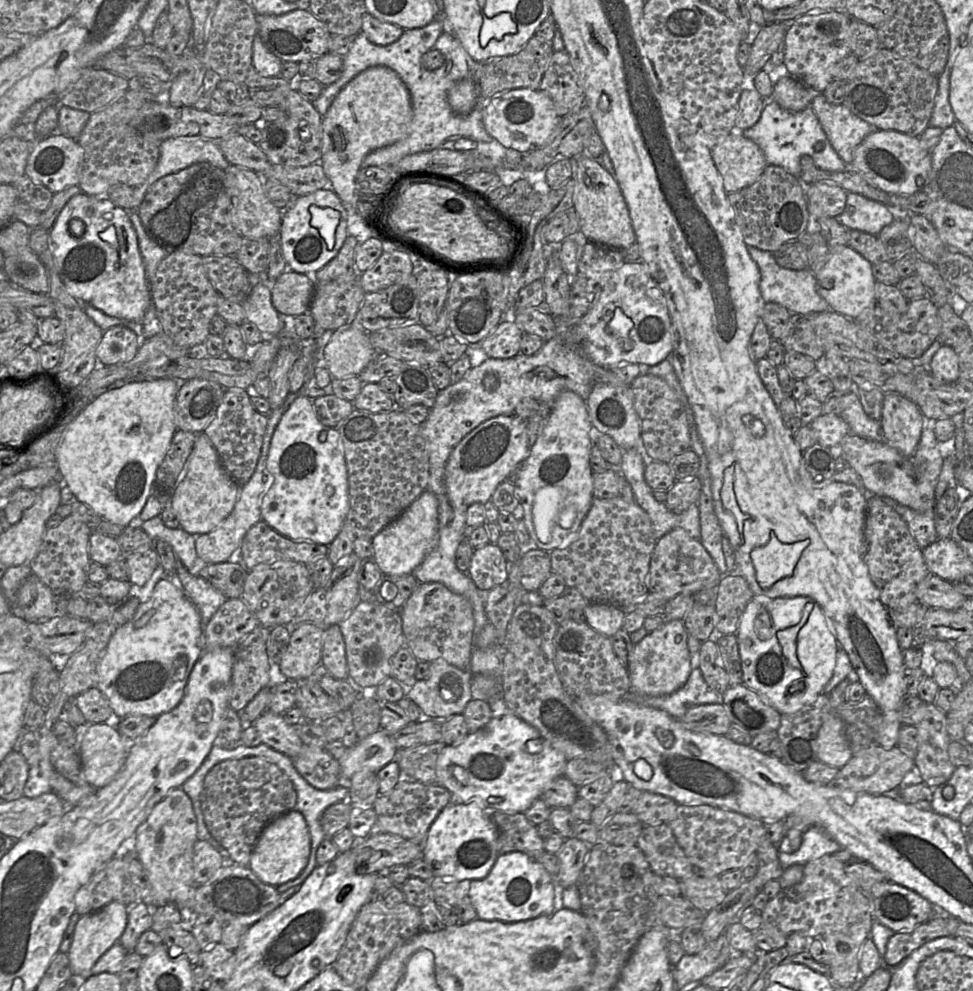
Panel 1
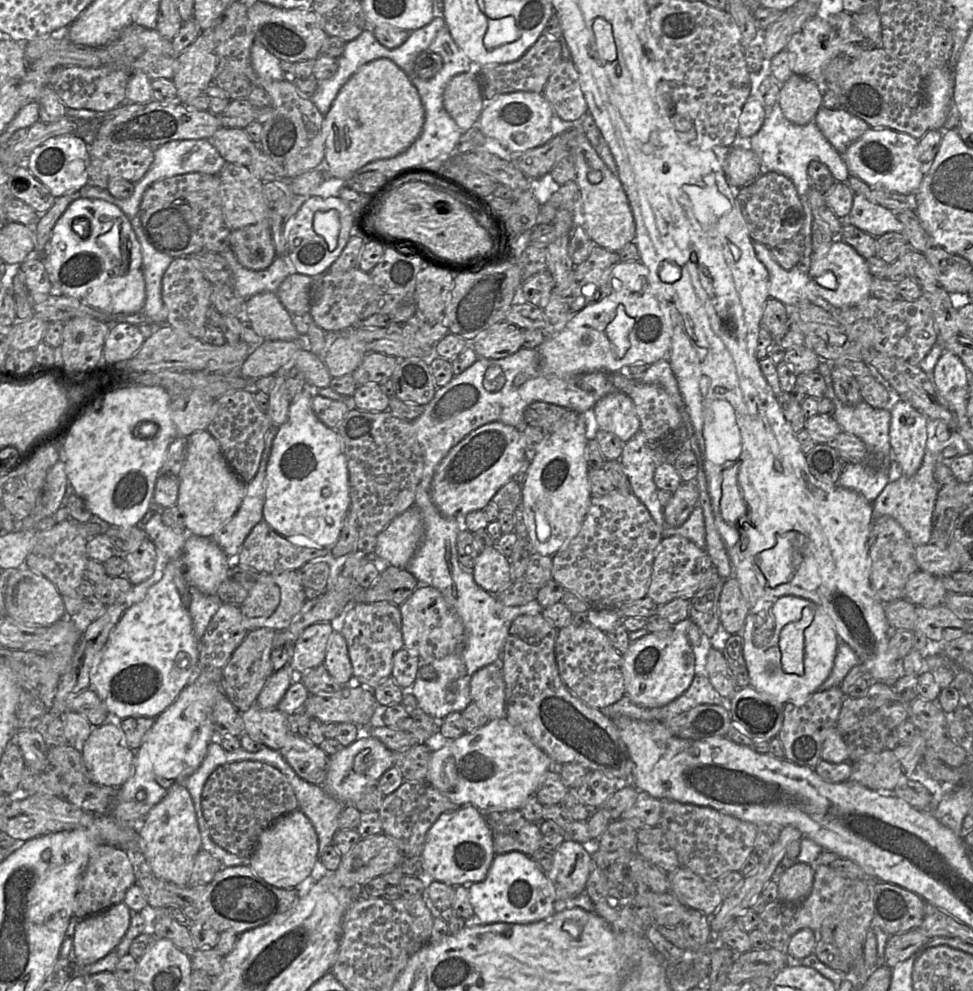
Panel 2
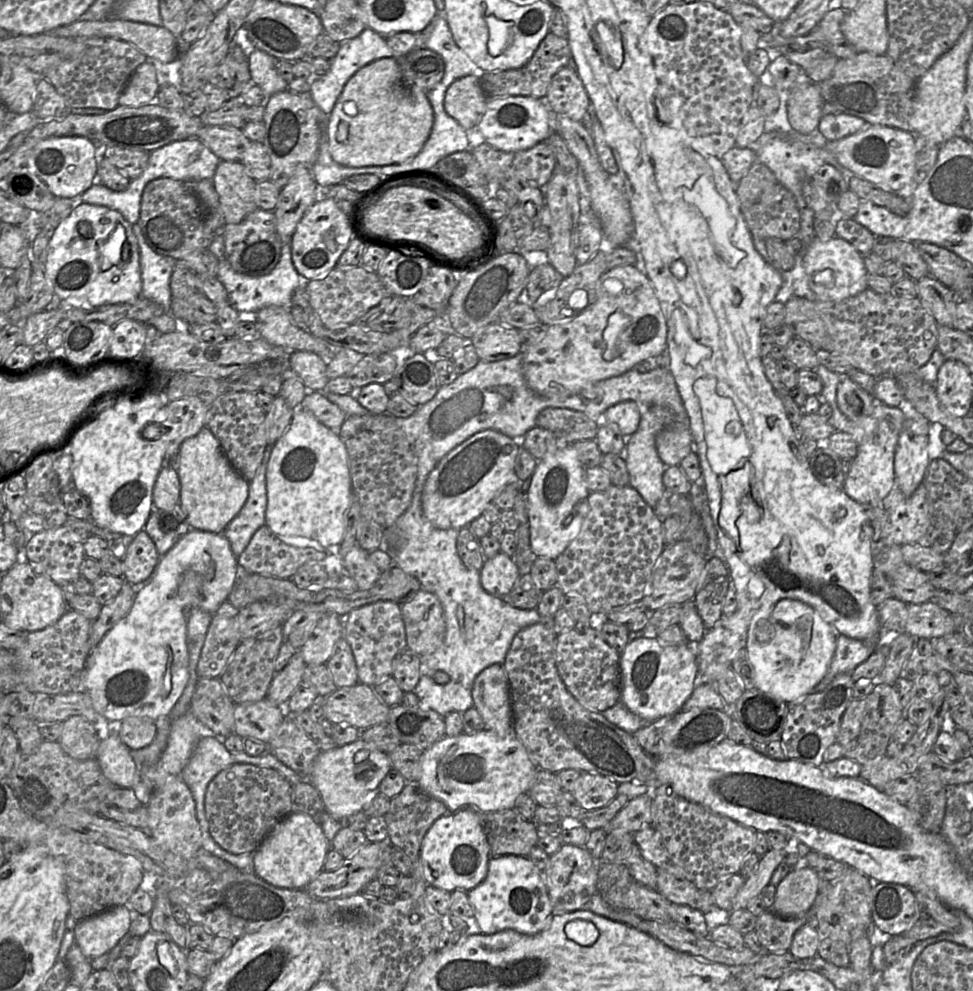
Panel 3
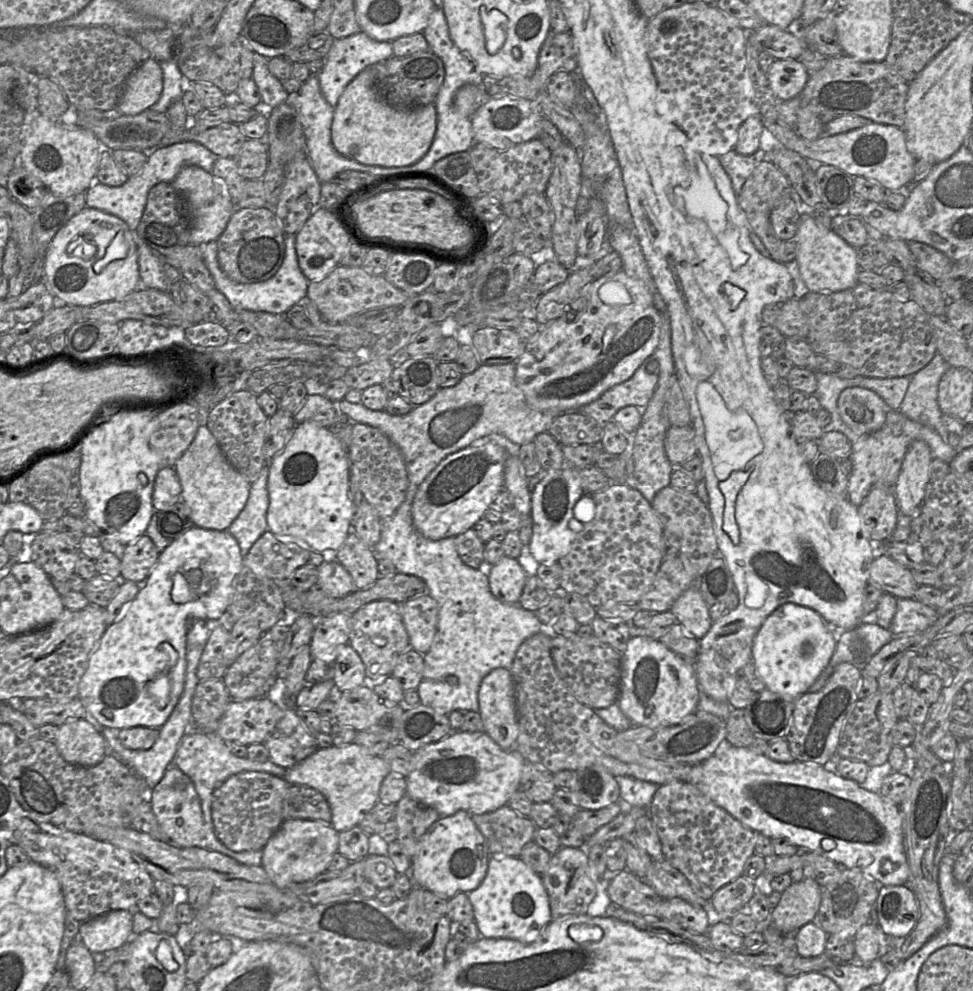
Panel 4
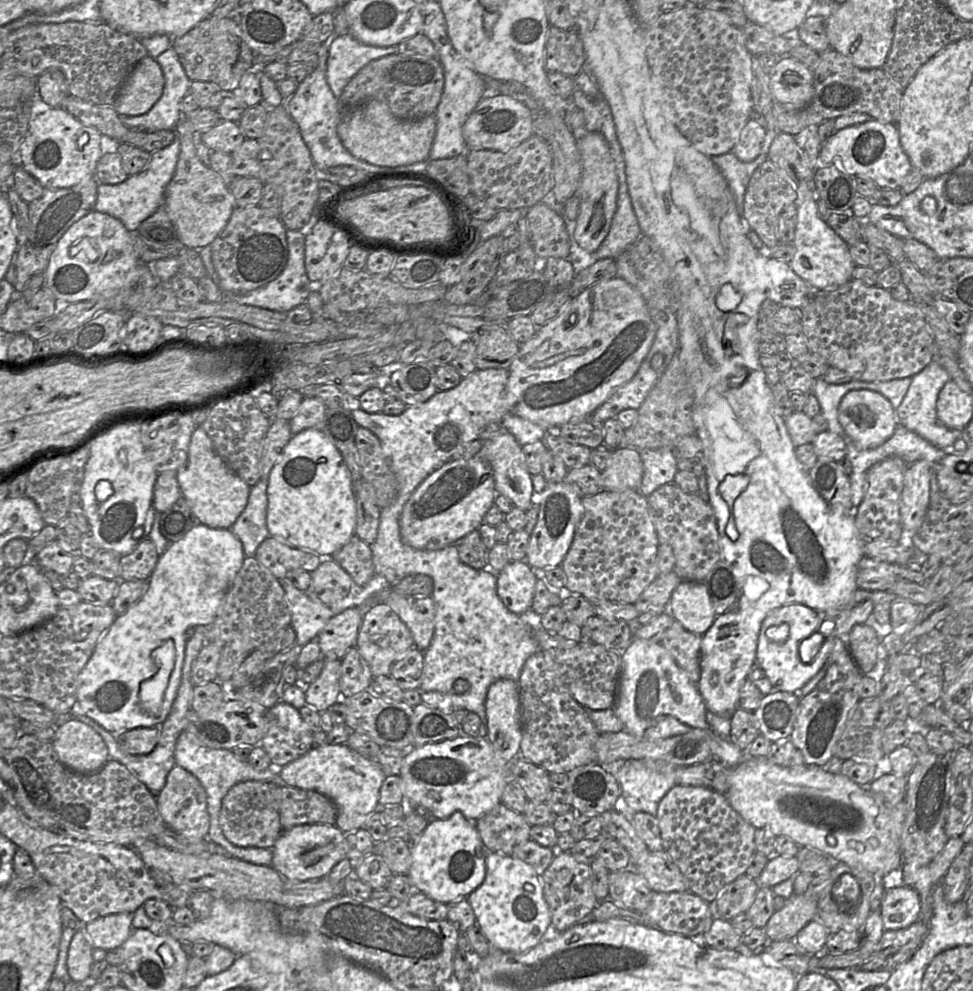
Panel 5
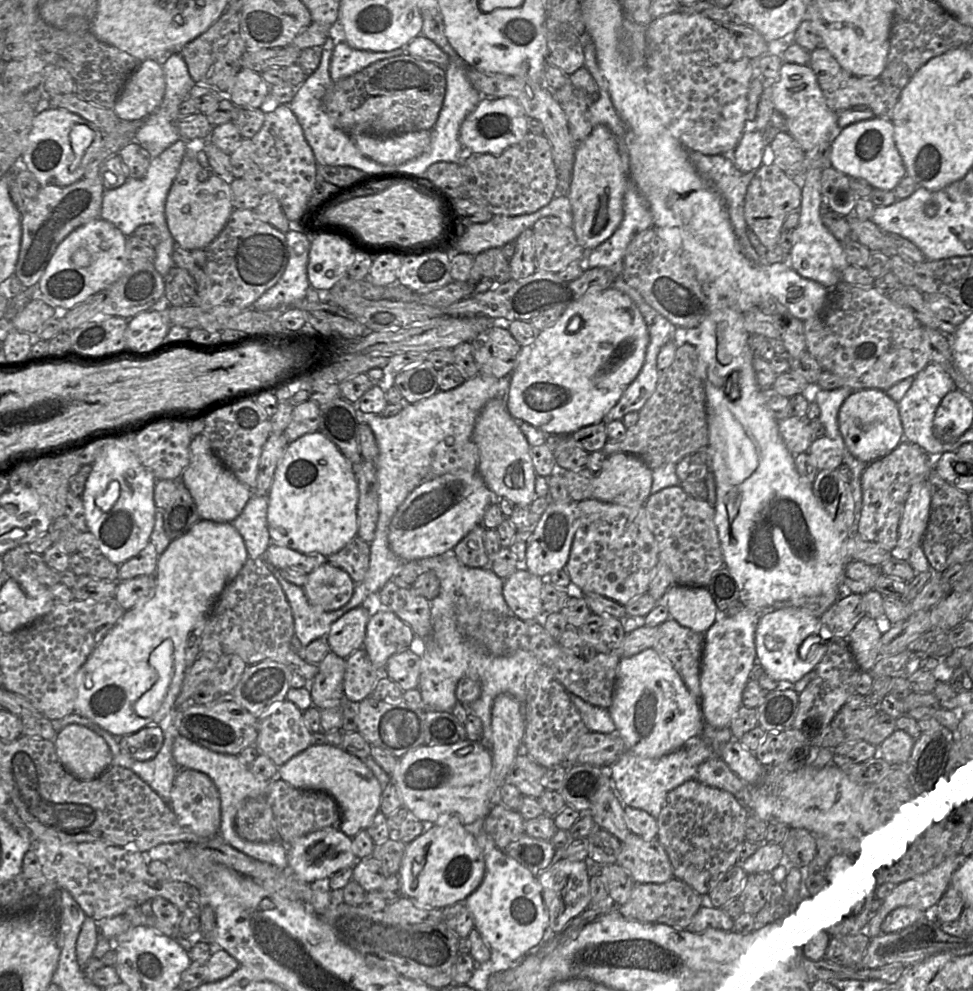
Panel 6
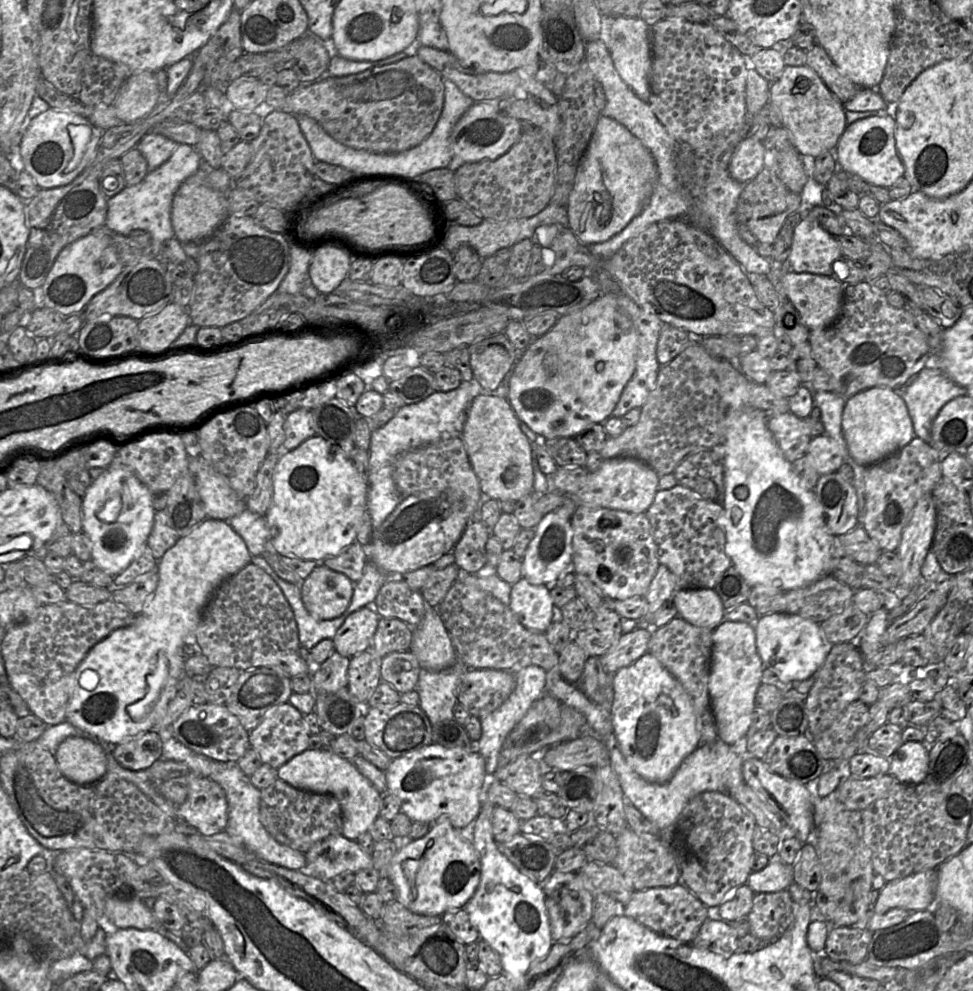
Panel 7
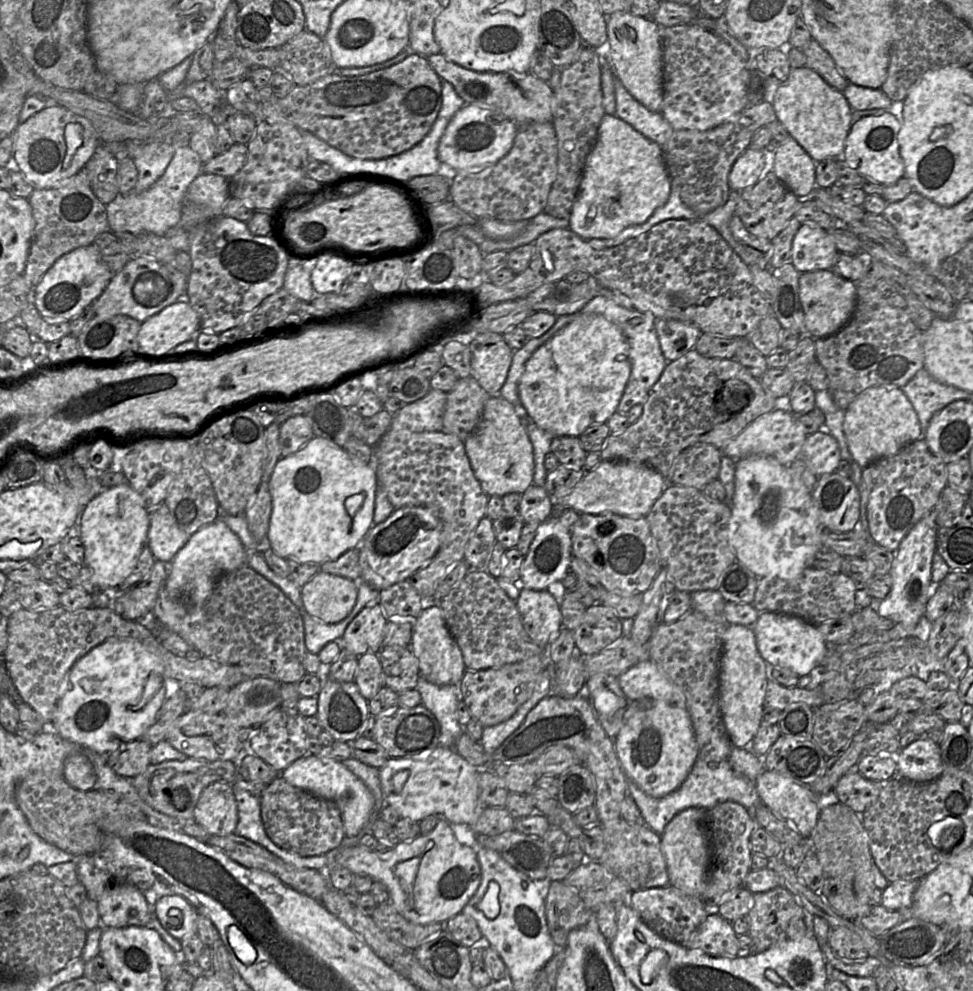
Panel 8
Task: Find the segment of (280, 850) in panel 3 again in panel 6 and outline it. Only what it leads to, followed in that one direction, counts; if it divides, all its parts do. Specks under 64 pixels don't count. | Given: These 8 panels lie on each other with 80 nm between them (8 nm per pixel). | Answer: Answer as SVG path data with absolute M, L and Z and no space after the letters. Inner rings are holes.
M325 828L297 838L288 846L288 870L306 883L328 880L331 875L345 868L353 868L358 859L352 851L352 838L340 829Z

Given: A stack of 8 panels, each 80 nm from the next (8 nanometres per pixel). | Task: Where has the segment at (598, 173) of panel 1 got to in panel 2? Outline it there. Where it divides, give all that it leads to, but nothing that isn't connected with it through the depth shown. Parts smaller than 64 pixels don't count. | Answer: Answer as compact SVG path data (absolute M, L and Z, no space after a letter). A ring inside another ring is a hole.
M584 133L576 137L571 154L576 166L575 182L582 202L584 229L595 245L618 252L635 239L635 221L623 186L618 176L604 164Z

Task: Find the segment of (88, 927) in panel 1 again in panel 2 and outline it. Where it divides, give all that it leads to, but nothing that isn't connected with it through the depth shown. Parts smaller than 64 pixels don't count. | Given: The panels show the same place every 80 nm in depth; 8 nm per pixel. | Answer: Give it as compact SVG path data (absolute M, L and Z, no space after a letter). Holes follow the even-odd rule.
M123 903L78 921L72 957L77 968L86 968L115 951L127 932L131 910Z

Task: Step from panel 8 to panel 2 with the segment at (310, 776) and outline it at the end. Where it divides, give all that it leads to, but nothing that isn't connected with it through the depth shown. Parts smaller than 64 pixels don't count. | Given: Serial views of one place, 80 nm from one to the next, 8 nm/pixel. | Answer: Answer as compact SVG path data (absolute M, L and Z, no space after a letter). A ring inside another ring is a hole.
M362 733L351 745L329 756L327 776L322 787L329 795L345 805L353 805L359 800L363 791L367 787L377 785L383 773L393 765L394 752L375 737Z

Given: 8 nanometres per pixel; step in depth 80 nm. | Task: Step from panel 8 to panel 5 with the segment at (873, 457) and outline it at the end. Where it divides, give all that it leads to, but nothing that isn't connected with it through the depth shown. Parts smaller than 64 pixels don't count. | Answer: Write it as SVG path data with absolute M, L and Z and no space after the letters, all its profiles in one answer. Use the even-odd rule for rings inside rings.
M867 389L847 392L838 407L838 420L845 433L858 449L872 449L882 445L894 433L897 426L896 410L883 395Z

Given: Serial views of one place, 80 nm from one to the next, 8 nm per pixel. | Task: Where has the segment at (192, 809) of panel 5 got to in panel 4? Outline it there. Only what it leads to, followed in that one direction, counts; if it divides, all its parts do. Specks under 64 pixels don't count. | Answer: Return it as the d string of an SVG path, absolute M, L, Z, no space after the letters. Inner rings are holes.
M171 765L162 780L150 791L150 805L169 842L184 848L203 847L205 822L201 800L191 778L176 765Z

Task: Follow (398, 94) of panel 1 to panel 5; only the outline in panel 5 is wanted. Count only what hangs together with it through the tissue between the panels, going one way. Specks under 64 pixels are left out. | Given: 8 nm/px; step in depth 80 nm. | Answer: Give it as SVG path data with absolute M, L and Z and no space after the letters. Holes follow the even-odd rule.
M373 100L350 118L340 115L337 133L343 146L359 160L383 167L412 165L428 157L436 134L436 117L399 119L384 103Z

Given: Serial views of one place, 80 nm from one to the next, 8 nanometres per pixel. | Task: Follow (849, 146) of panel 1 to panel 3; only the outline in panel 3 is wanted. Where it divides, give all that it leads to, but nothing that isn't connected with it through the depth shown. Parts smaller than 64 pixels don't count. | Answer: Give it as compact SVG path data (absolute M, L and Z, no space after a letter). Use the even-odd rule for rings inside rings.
M844 113L827 114L821 117L816 133L826 141L836 141L858 133L866 126L866 121L856 116Z

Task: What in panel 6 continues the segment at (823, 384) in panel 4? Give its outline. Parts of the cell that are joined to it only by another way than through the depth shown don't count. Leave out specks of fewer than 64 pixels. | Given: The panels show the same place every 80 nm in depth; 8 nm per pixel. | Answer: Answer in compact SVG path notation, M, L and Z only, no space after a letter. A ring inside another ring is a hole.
M848 387L834 390L813 388L810 394L811 400L815 401L820 408L819 419L826 429L825 435L835 441L842 451L845 449L845 441L839 430L838 414L843 402L854 391Z

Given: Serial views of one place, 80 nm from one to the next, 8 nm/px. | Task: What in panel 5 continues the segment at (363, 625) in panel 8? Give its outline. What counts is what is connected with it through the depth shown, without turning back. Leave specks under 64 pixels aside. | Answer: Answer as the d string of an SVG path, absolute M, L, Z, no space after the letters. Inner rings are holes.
M351 607L332 617L317 636L317 642L322 652L322 658L341 660L350 648L355 647L358 632L362 623L364 610L360 607Z

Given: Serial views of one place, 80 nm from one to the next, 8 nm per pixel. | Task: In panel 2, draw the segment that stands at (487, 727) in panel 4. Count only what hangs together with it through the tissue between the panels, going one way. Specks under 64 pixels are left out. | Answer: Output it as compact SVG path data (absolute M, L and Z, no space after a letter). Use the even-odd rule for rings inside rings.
M493 663L476 671L470 681L472 702L486 714L488 719L506 718L506 687L499 663Z

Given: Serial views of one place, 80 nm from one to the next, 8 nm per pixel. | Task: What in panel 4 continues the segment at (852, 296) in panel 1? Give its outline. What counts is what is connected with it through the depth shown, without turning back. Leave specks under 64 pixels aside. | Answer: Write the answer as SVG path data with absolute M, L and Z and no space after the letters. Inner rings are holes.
M811 211L802 212L798 232L796 264L804 289L808 292L839 292L858 284L860 271L856 249L847 244L832 229L819 225Z

